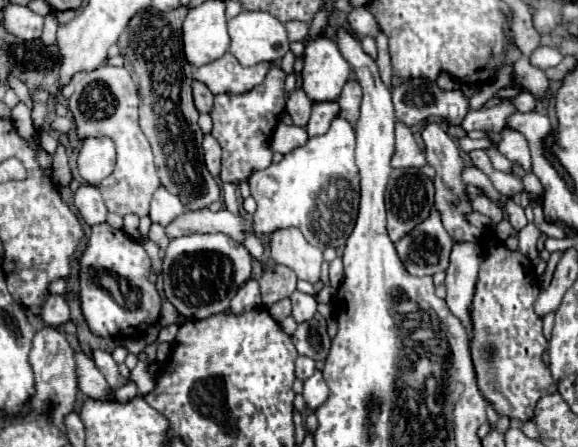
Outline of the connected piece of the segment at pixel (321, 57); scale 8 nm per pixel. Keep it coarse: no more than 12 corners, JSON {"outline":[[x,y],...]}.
{"outline":[[334,40],[306,44],[302,88],[312,102],[338,100],[350,64]]}

